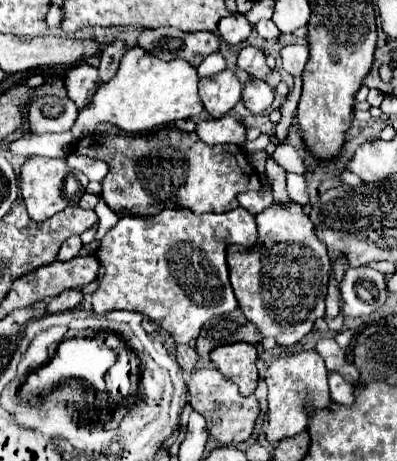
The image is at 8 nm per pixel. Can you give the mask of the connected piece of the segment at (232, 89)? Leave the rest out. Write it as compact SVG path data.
M226 68L226 70L218 72L216 76L200 78L198 90L200 90L200 100L206 108L206 112L212 118L222 118L240 100L242 84L236 78L236 74Z

